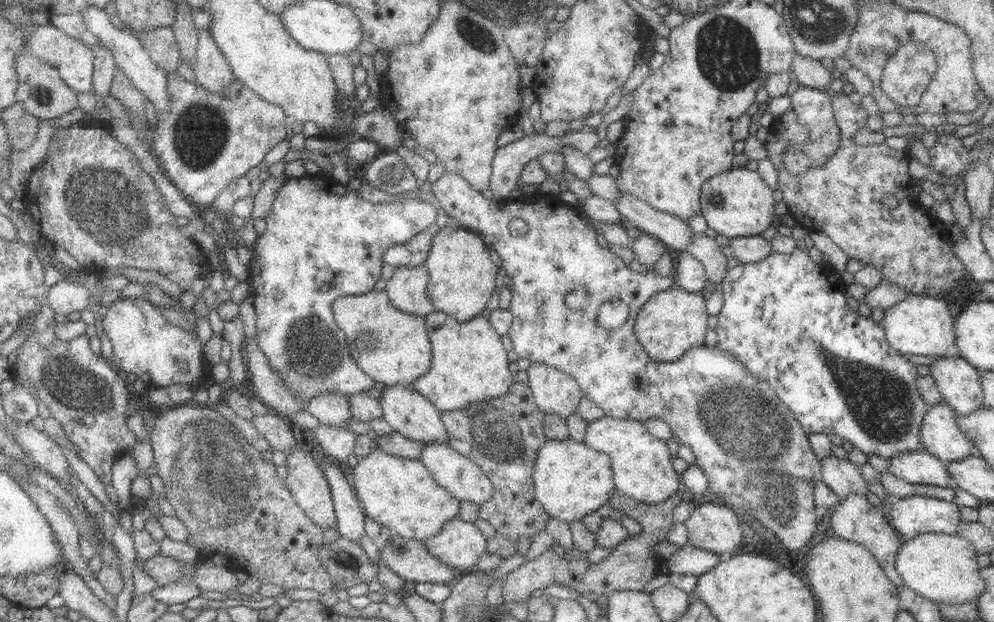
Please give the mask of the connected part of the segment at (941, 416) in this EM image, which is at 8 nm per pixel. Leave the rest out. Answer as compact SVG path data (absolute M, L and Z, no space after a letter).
M946 402L930 408L921 428L922 450L937 456L943 463L948 464L955 460L968 458L975 452L973 440L956 424L956 412Z

